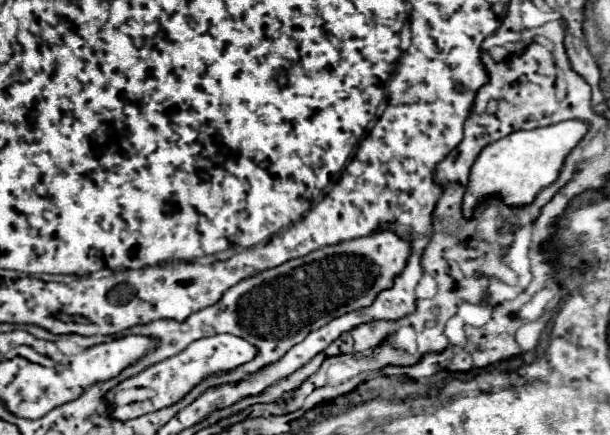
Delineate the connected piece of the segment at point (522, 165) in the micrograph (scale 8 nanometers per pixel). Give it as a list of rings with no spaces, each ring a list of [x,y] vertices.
[[[562,121],[532,131],[516,131],[494,141],[492,145],[486,145],[470,171],[464,195],[464,217],[472,217],[474,207],[480,203],[480,199],[494,193],[500,195],[500,199],[512,207],[532,203],[540,189],[556,181],[564,157],[578,145],[586,131],[586,123]]]

